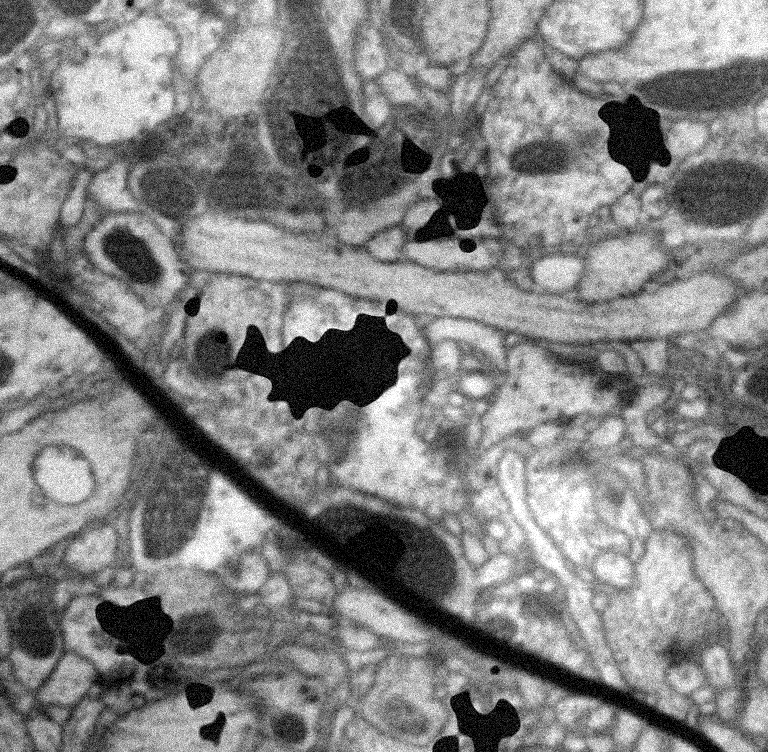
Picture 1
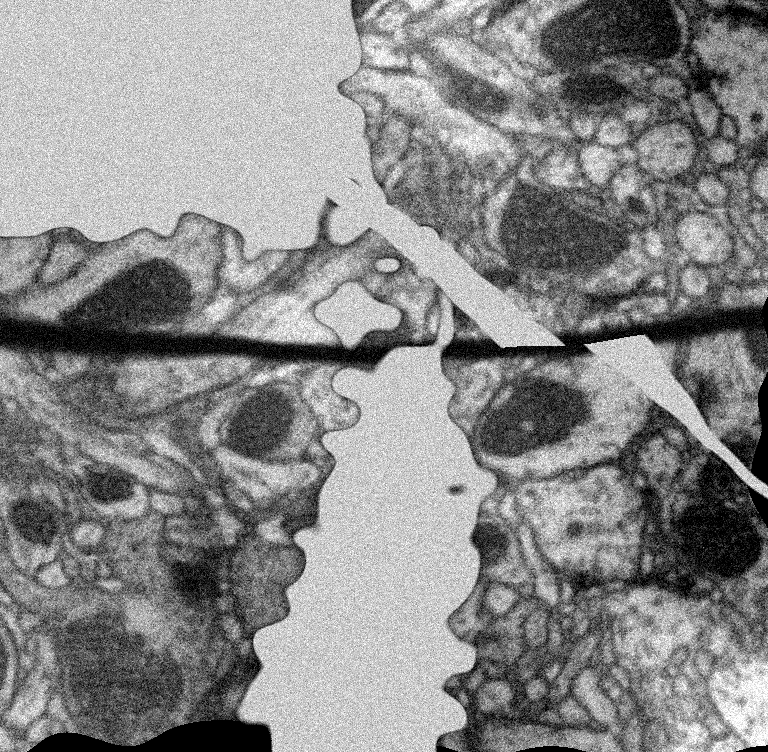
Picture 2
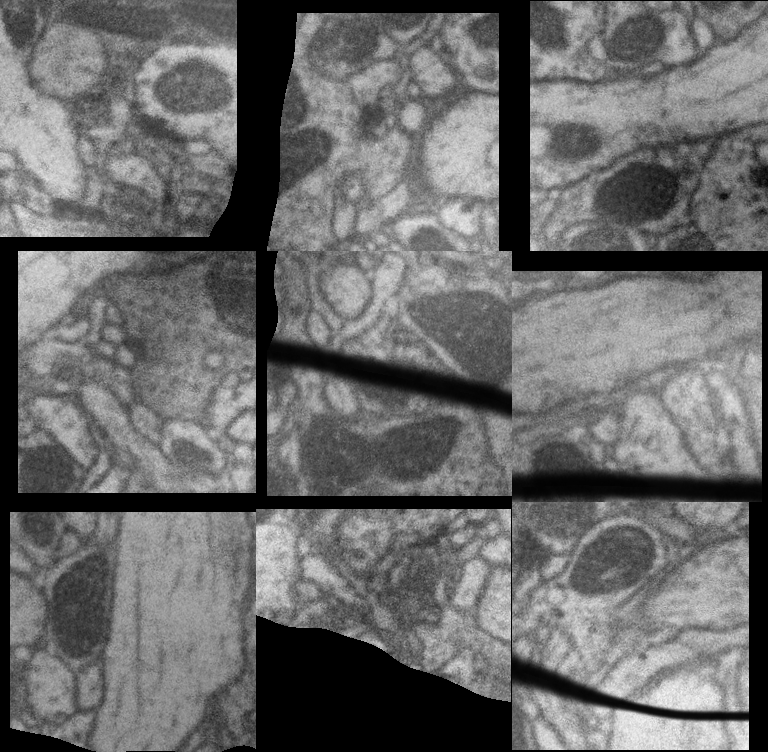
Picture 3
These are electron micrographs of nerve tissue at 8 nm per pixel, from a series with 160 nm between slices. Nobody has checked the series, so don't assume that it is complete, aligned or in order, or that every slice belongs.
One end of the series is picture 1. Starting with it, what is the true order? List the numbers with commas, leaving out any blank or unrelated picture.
1, 3, 2

